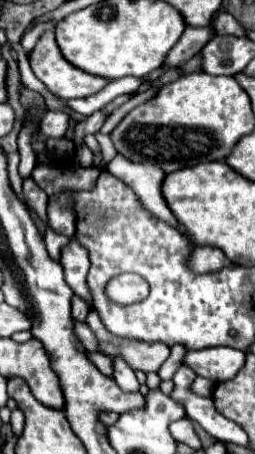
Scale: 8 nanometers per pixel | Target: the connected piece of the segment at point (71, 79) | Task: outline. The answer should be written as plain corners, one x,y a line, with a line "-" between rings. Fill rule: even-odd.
45,32
31,52
31,68
35,76
59,98
85,98
105,88
109,82
103,76
85,74
77,70
71,62
67,62
55,42
53,32

